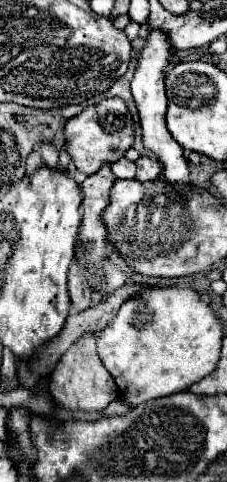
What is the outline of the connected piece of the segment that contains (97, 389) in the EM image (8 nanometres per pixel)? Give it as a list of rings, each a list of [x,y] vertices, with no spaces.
[[[83,335],[77,343],[73,343],[65,355],[59,359],[53,375],[51,375],[51,383],[49,383],[49,391],[53,395],[53,399],[71,411],[101,411],[105,409],[113,399],[117,399],[117,385],[111,377],[111,373],[101,365],[101,359],[97,357],[95,351],[95,341],[97,335]]]

